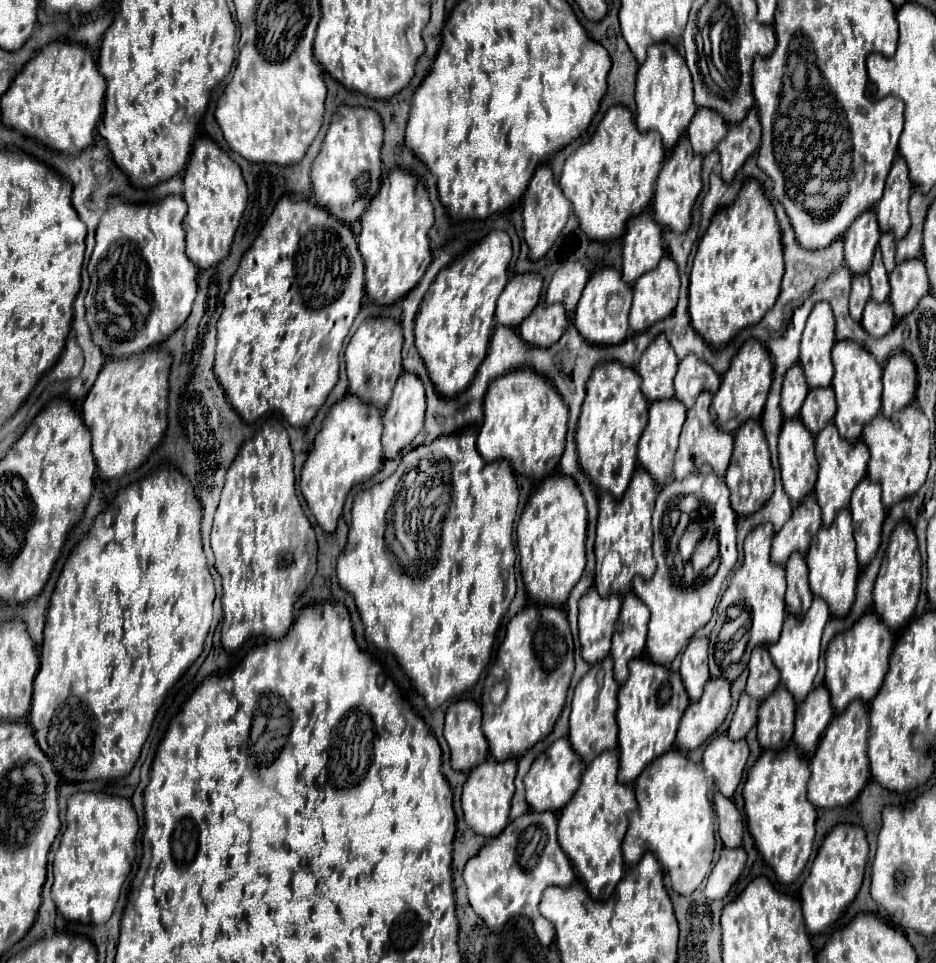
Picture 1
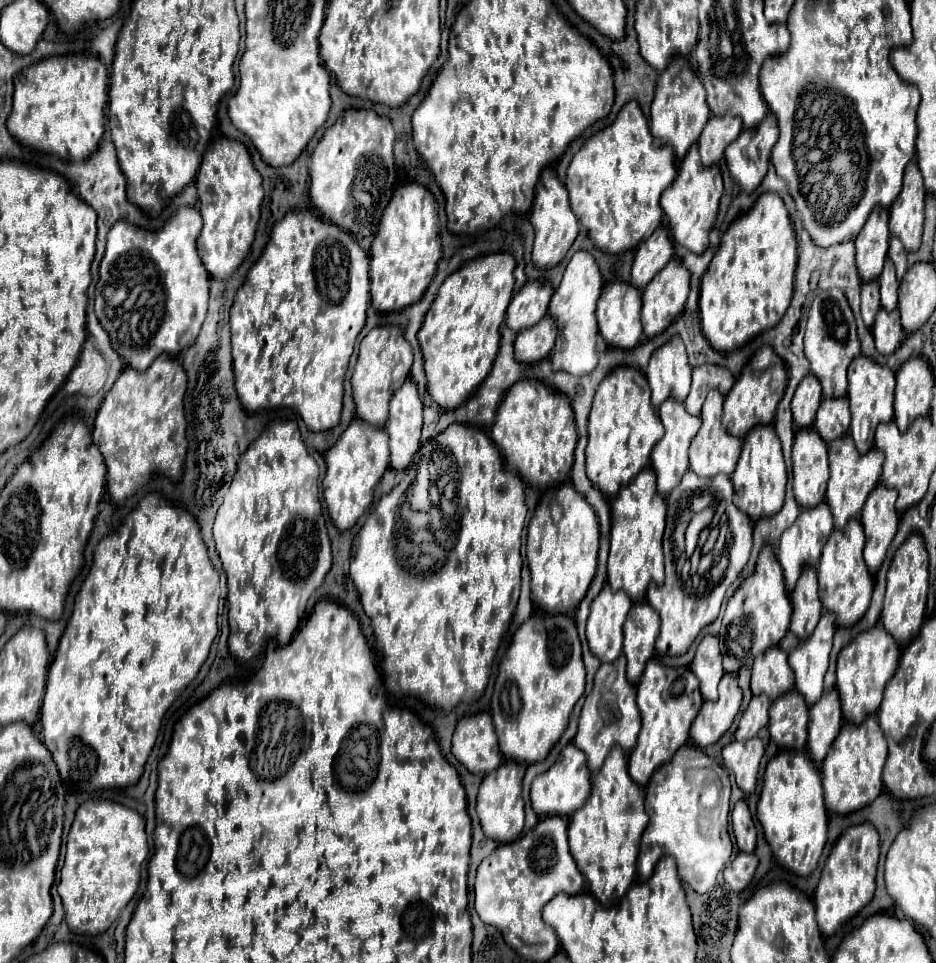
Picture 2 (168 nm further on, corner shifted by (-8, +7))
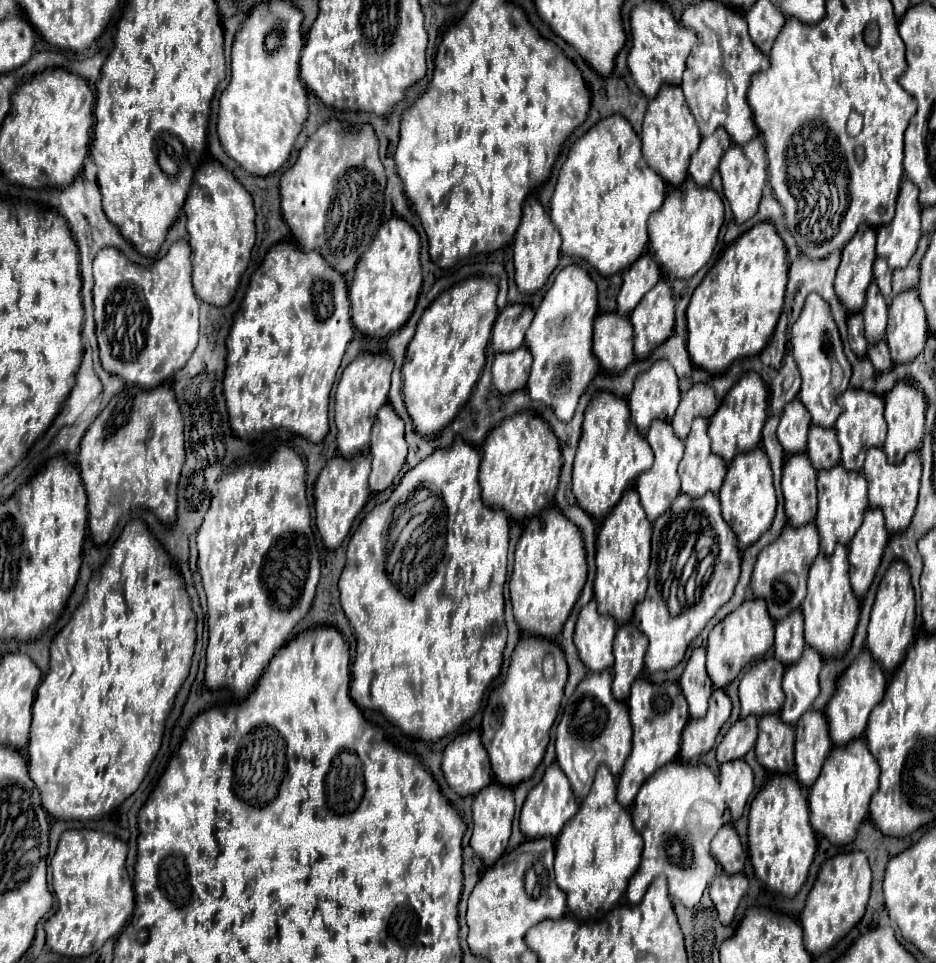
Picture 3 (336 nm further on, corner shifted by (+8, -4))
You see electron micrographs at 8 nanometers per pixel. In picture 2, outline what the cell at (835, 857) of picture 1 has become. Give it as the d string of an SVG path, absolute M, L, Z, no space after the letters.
M864 823L854 825L844 831L844 835L836 841L824 869L820 883L816 887L814 905L816 905L816 921L820 925L822 935L830 937L834 931L852 919L862 907L866 907L876 891L876 871L878 871L878 857L880 857L880 839L878 831Z

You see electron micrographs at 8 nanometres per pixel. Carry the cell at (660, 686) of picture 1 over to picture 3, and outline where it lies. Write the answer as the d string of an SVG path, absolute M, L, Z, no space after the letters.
M636 678L632 684L632 692L628 698L630 722L632 722L632 752L624 764L622 774L618 776L618 800L624 808L632 806L636 792L642 788L644 780L656 772L656 768L672 762L680 748L680 734L690 720L686 698L676 682L666 684L652 684L644 678Z

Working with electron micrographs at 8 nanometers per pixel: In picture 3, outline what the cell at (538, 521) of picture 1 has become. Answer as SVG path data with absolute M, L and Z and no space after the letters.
M546 508L528 522L516 544L514 570L508 586L516 622L534 636L556 638L572 612L572 606L580 598L584 582L586 552L580 530L558 508Z

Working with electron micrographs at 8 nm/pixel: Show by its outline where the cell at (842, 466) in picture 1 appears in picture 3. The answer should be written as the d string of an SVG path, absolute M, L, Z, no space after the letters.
M842 464L818 470L818 514L814 524L820 532L820 550L830 556L834 552L836 542L848 544L860 528L866 508L866 478L862 472L848 472Z

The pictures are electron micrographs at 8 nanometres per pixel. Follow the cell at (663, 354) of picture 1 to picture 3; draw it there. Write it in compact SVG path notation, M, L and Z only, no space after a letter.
M658 360L646 372L638 374L634 390L628 396L632 420L640 432L646 432L654 418L670 422L678 402L678 378L668 360Z

